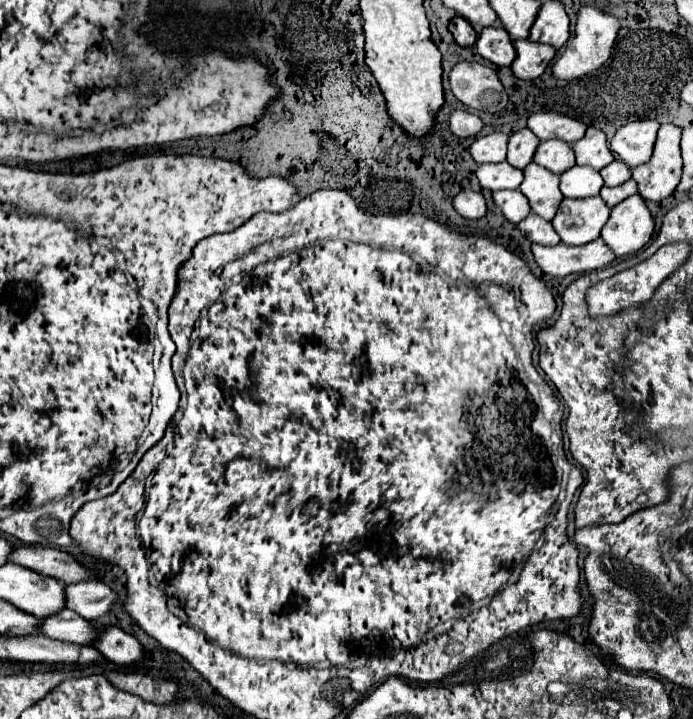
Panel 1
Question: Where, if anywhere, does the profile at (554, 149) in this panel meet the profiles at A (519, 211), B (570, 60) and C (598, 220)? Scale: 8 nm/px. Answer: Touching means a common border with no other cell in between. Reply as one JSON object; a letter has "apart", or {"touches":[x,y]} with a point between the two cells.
{"A":"apart","B":"apart","C":"apart"}

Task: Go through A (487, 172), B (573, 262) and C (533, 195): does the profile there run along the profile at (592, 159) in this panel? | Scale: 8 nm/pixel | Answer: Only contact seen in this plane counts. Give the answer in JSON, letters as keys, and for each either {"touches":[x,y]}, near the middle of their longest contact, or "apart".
{"A":"apart","B":"apart","C":"apart"}

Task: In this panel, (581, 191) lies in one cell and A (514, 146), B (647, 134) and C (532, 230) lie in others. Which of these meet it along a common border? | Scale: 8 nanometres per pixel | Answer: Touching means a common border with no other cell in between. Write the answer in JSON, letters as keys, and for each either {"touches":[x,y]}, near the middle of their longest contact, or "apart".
{"A":"apart","B":"apart","C":"apart"}

